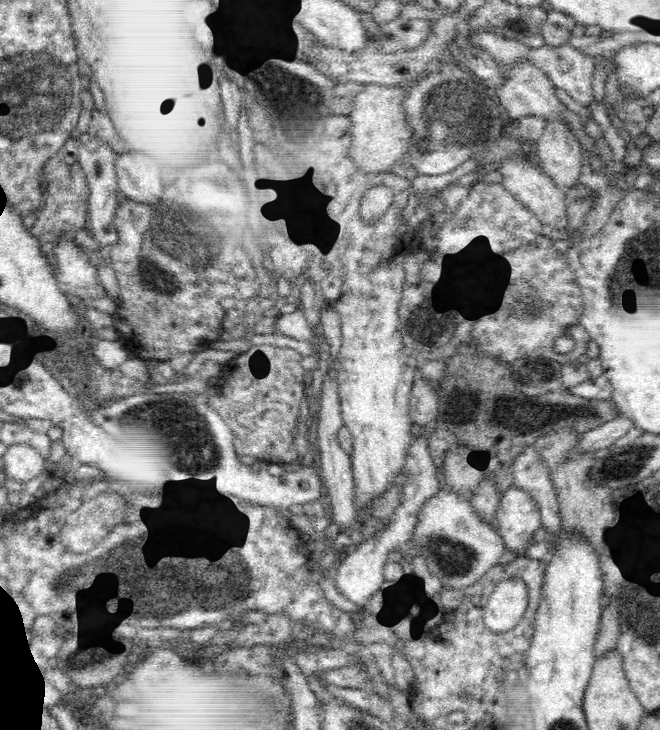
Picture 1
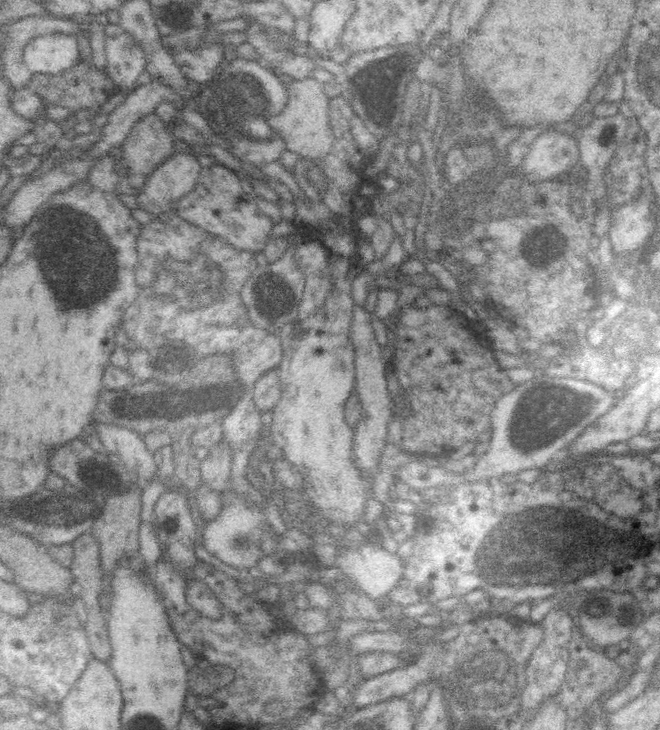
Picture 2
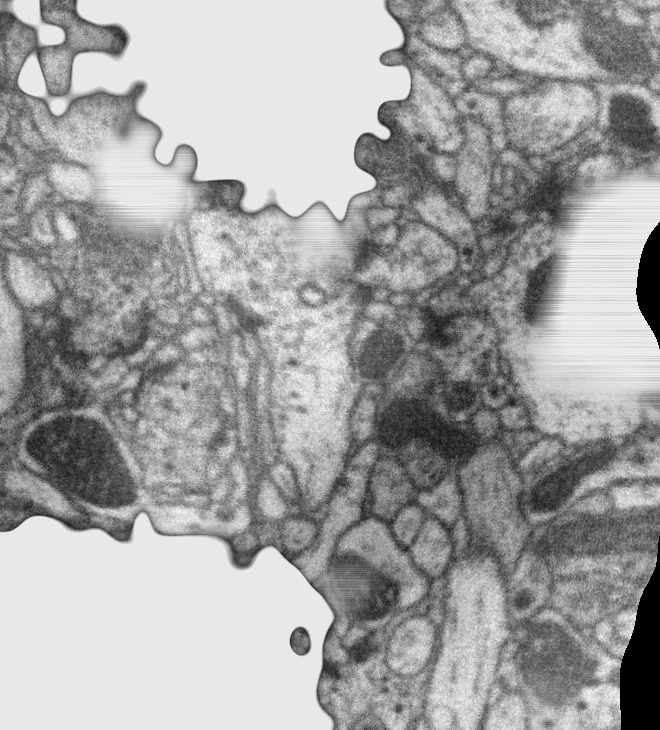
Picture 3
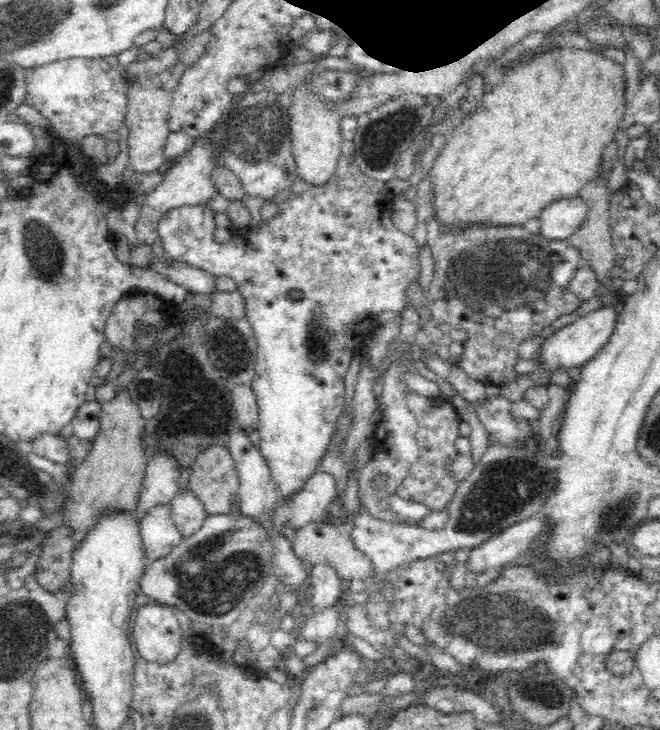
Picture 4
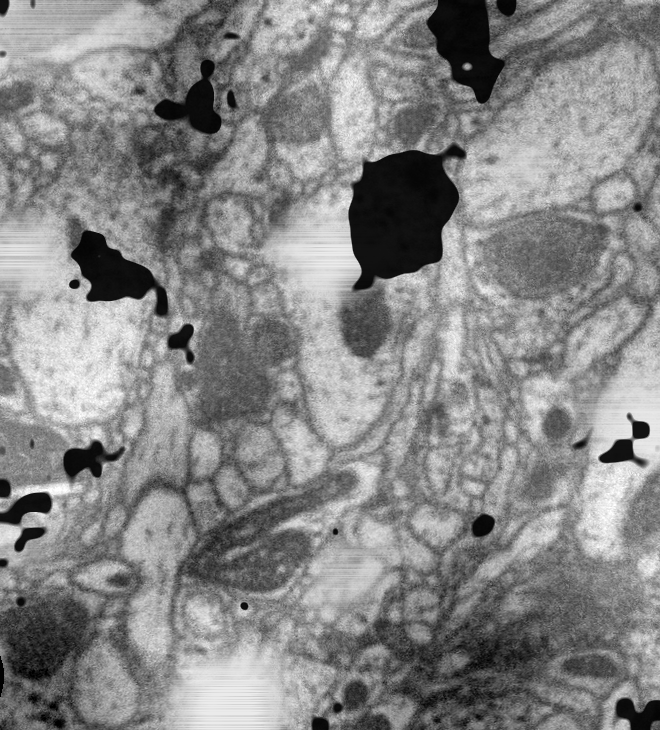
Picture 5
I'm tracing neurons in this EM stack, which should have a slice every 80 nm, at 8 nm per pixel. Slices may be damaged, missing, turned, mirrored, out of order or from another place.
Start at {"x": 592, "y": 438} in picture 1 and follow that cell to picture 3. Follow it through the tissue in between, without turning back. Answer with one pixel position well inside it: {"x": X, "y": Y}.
{"x": 544, "y": 449}

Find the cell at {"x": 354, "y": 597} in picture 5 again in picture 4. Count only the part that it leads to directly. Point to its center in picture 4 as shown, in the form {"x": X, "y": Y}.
{"x": 324, "y": 590}

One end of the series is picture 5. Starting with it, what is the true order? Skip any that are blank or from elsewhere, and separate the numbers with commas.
5, 4, 3, 1, 2

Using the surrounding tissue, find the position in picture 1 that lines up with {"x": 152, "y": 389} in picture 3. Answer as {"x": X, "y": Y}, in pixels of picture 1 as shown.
{"x": 237, "y": 373}

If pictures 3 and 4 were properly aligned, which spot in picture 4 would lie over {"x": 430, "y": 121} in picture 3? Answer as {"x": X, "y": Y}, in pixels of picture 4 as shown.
{"x": 190, "y": 108}

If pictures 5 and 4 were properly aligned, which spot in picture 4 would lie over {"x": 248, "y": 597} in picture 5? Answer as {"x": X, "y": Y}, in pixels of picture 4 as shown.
{"x": 198, "y": 619}

